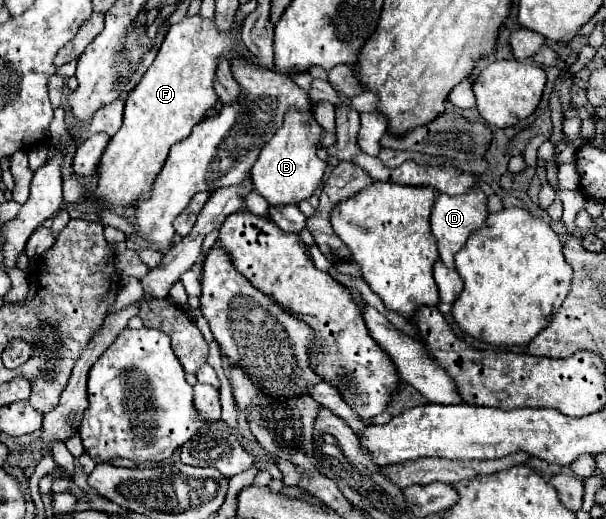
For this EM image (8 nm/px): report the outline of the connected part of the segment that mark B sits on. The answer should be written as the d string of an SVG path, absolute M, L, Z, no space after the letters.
M288 110L284 116L284 124L272 140L264 146L260 152L260 158L252 166L252 184L254 190L270 204L270 206L288 206L288 204L298 204L314 194L314 190L320 186L326 162L318 158L318 142L320 142L322 128L314 120L312 112L298 112L298 110Z

